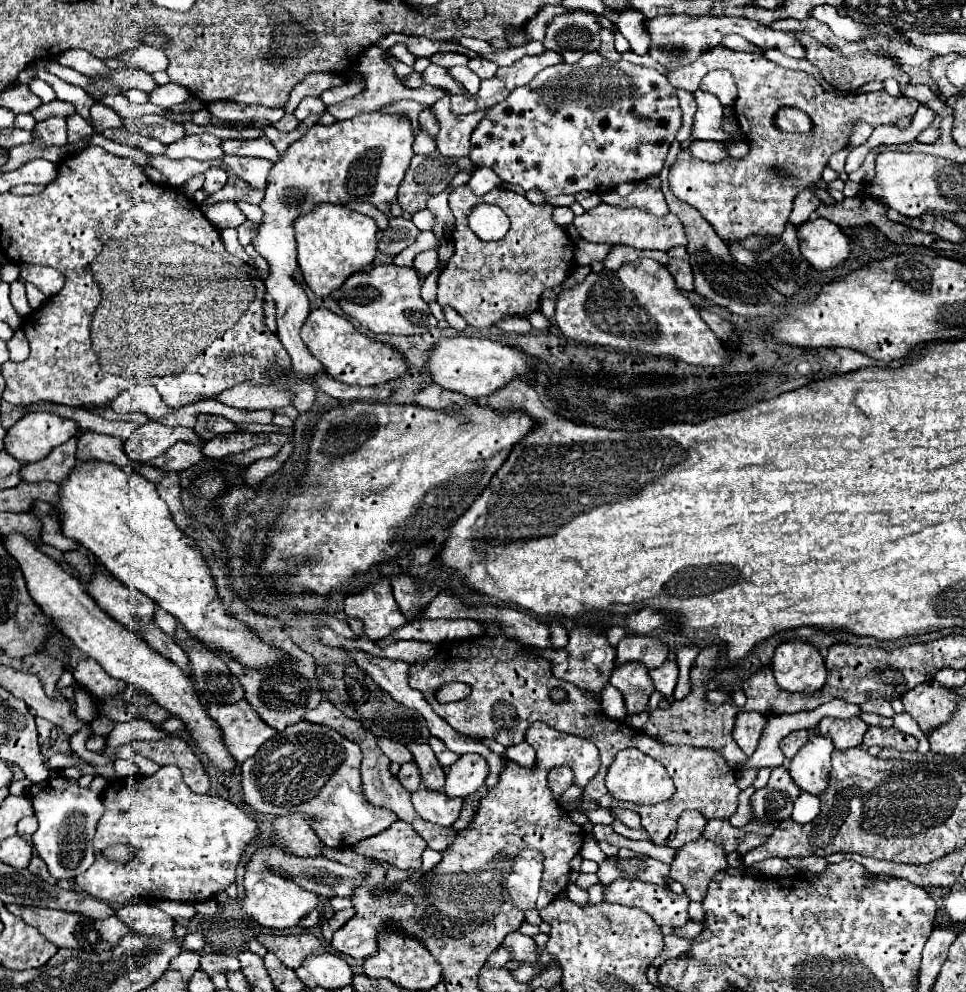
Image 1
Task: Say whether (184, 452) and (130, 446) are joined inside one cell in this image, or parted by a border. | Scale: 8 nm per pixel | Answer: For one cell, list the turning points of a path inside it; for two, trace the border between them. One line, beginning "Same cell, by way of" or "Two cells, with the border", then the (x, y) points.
Two cells, with the border (148, 463), (159, 458), (163, 453), (167, 452), (167, 449), (178, 444), (179, 441), (191, 442), (192, 444), (203, 443)

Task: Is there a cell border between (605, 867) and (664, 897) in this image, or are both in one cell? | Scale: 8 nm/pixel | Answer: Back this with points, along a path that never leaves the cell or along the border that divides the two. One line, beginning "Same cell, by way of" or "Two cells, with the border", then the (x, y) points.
Two cells, with the border (604, 886), (610, 885), (611, 883), (613, 883), (613, 881), (619, 880), (620, 878), (636, 879), (639, 881), (644, 881), (645, 883), (670, 886)

